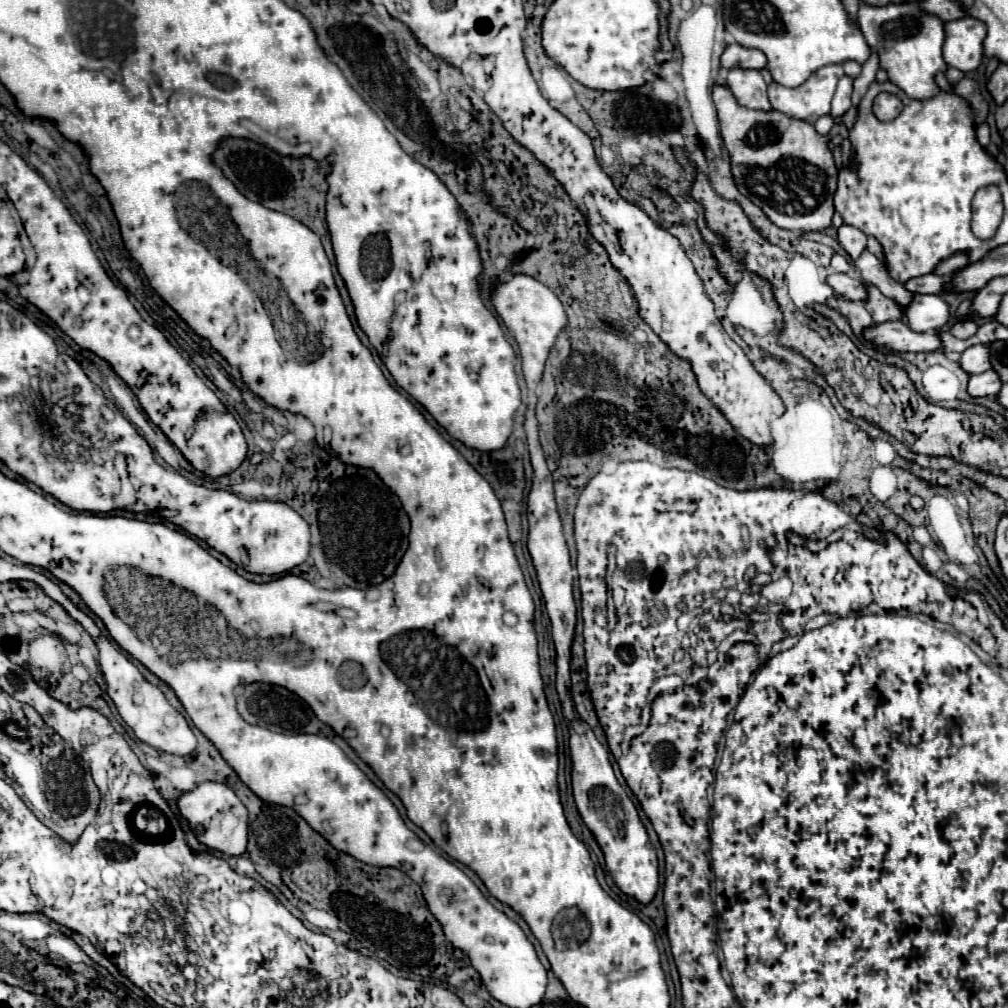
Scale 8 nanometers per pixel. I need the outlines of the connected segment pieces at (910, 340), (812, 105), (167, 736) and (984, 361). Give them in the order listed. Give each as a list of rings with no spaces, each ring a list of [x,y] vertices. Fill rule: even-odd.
[[[889,321],[875,325],[871,329],[863,331],[865,339],[875,341],[877,345],[889,347],[893,351],[937,351],[941,349],[941,337],[937,331],[927,331],[927,333],[917,333],[907,327],[905,321]]]
[[[833,64],[821,67],[803,85],[793,89],[771,83],[769,101],[777,111],[793,119],[815,123],[819,117],[829,115],[831,99],[842,76],[842,66]]]
[[[101,636],[95,642],[99,650],[98,662],[107,681],[107,695],[111,697],[121,719],[131,727],[135,737],[157,751],[165,751],[181,757],[191,755],[197,747],[197,739],[189,729],[185,717],[169,705],[165,695],[155,685],[143,679],[139,669],[124,656],[120,649],[114,647],[110,640]]]
[[[979,343],[979,345],[973,345],[973,347],[965,349],[959,363],[971,375],[991,369],[991,349],[989,349],[989,345]]]

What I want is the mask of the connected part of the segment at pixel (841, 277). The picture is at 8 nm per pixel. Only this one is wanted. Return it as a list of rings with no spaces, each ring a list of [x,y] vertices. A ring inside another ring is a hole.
[[[831,273],[827,277],[827,283],[835,289],[835,295],[845,295],[849,297],[851,301],[865,301],[867,299],[867,285],[859,279],[853,279],[845,273]]]

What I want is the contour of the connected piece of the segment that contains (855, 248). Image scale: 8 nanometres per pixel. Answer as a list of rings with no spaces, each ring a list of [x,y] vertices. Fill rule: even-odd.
[[[841,225],[841,227],[839,227],[839,243],[841,243],[841,247],[851,255],[851,259],[855,261],[855,259],[865,251],[867,235],[861,233],[859,229],[851,227],[851,225]]]

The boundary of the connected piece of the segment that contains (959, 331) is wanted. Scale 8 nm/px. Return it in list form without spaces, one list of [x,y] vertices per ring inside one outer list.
[[[971,319],[957,321],[957,323],[951,327],[951,335],[959,337],[959,339],[967,339],[967,337],[975,335],[975,331],[977,331],[977,323],[971,321]]]

